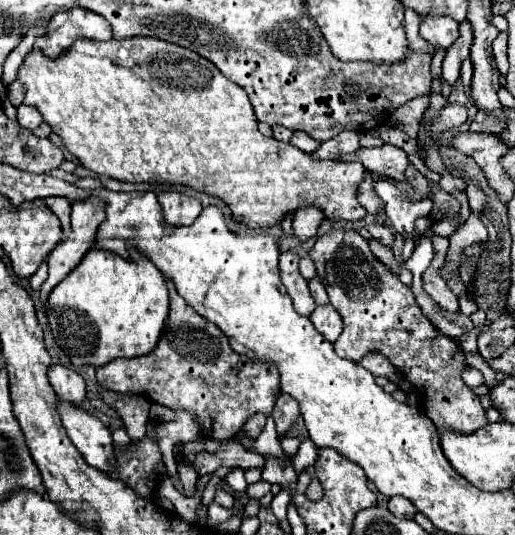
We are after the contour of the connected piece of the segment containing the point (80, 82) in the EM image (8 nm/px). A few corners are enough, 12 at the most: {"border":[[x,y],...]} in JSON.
{"border":[[151,36],[17,72],[85,168],[237,222],[359,220],[365,168],[257,130],[245,90]]}

